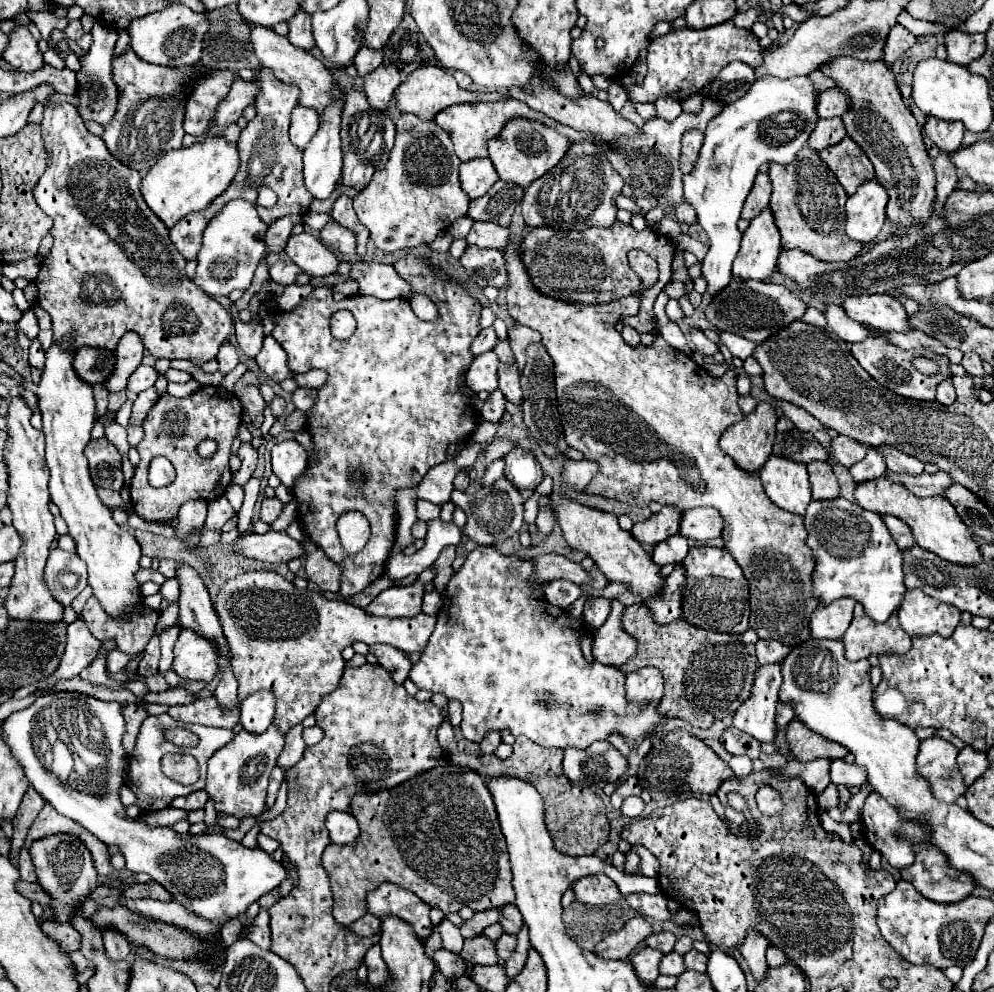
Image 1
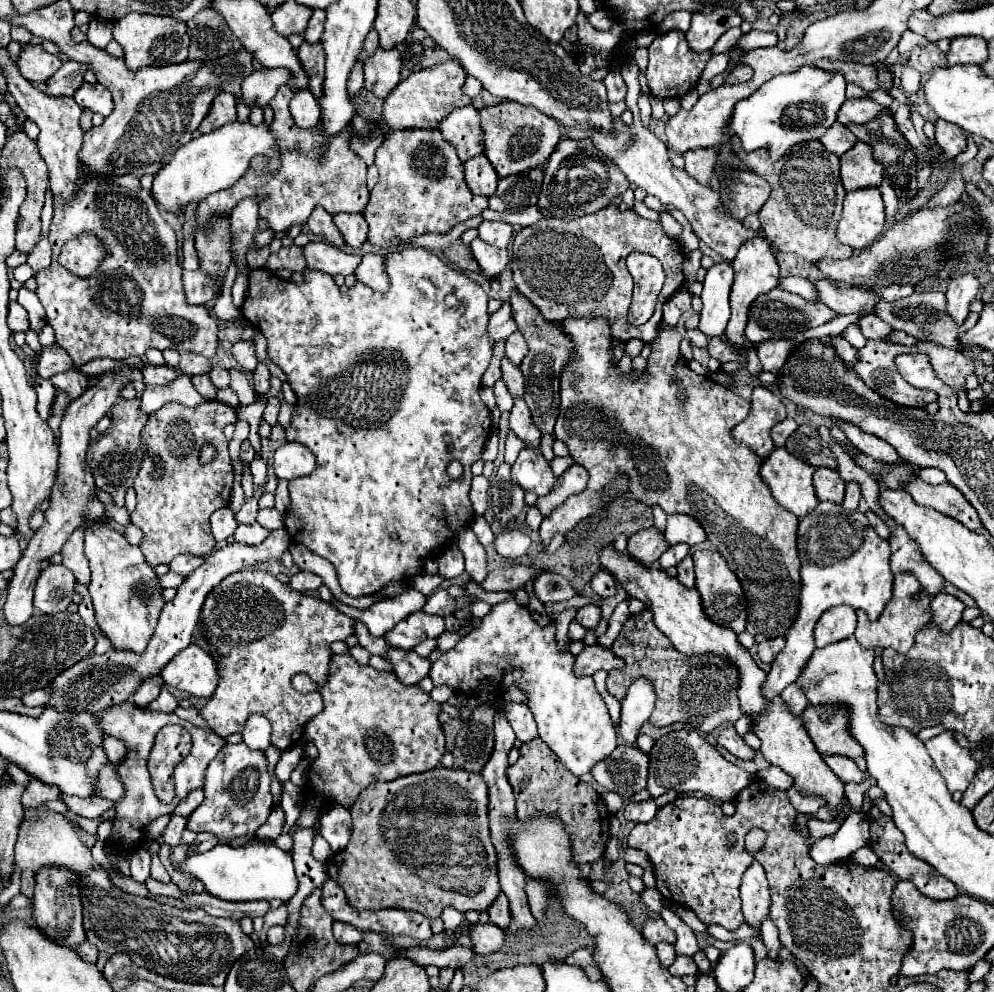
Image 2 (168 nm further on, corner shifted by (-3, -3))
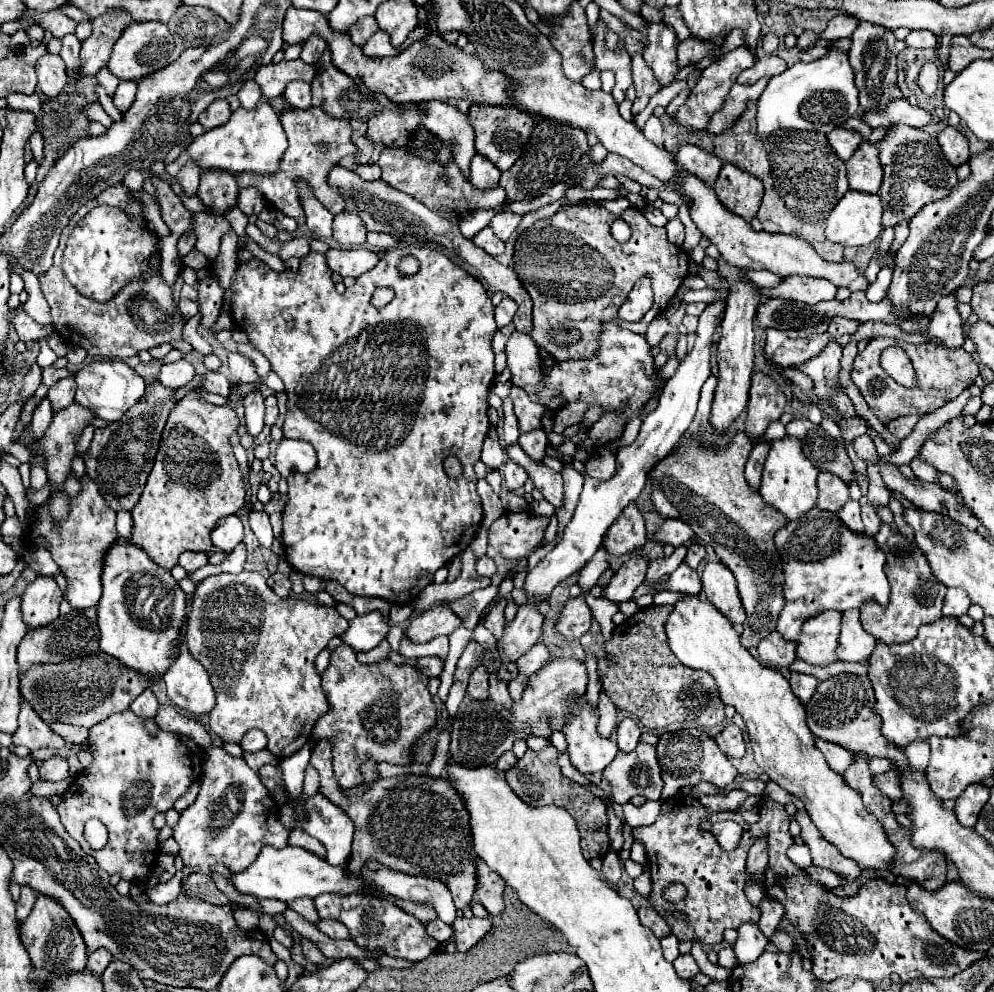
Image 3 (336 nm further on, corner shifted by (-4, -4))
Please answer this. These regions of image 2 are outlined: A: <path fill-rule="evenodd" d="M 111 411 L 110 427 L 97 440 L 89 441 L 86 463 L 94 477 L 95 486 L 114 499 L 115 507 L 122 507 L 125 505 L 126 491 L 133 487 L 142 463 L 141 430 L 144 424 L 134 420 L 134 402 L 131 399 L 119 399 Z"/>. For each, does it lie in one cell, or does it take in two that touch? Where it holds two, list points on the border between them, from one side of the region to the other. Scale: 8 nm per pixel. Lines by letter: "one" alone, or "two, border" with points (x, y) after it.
A: one

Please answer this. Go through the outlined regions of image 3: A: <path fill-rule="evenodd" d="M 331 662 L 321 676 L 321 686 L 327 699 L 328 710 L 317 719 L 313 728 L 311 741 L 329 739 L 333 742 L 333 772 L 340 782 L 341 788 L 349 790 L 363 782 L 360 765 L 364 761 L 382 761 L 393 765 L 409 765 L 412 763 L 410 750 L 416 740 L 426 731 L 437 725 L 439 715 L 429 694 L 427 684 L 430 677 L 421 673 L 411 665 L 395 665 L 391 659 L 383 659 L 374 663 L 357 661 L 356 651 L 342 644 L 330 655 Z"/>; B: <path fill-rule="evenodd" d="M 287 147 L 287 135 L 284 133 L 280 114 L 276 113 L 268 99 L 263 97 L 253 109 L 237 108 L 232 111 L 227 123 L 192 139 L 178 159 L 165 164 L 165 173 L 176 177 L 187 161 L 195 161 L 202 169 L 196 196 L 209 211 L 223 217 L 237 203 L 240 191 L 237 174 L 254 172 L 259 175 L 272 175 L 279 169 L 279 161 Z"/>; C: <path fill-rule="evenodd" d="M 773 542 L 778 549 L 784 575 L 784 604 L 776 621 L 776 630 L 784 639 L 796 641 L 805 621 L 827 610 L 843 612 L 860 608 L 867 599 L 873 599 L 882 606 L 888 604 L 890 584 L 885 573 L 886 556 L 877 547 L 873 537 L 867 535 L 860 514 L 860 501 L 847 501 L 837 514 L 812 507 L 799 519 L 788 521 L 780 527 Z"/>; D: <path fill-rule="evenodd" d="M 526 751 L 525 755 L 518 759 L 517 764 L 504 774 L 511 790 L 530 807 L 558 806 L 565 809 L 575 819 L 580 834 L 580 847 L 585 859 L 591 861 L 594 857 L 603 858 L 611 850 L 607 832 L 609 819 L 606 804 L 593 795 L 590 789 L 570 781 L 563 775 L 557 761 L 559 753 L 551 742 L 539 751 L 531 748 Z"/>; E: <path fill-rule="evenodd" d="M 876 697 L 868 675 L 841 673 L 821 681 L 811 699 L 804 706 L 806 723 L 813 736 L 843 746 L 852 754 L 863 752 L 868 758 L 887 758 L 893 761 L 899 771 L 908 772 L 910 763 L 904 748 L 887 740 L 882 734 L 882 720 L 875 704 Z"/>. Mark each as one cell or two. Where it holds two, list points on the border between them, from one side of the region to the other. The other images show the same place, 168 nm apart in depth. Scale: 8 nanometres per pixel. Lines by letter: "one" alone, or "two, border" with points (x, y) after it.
A: one
B: two, border (202, 169), (223, 168), (235, 176)
C: two, border (835, 514), (850, 531), (858, 535), (866, 535)
D: one
E: one

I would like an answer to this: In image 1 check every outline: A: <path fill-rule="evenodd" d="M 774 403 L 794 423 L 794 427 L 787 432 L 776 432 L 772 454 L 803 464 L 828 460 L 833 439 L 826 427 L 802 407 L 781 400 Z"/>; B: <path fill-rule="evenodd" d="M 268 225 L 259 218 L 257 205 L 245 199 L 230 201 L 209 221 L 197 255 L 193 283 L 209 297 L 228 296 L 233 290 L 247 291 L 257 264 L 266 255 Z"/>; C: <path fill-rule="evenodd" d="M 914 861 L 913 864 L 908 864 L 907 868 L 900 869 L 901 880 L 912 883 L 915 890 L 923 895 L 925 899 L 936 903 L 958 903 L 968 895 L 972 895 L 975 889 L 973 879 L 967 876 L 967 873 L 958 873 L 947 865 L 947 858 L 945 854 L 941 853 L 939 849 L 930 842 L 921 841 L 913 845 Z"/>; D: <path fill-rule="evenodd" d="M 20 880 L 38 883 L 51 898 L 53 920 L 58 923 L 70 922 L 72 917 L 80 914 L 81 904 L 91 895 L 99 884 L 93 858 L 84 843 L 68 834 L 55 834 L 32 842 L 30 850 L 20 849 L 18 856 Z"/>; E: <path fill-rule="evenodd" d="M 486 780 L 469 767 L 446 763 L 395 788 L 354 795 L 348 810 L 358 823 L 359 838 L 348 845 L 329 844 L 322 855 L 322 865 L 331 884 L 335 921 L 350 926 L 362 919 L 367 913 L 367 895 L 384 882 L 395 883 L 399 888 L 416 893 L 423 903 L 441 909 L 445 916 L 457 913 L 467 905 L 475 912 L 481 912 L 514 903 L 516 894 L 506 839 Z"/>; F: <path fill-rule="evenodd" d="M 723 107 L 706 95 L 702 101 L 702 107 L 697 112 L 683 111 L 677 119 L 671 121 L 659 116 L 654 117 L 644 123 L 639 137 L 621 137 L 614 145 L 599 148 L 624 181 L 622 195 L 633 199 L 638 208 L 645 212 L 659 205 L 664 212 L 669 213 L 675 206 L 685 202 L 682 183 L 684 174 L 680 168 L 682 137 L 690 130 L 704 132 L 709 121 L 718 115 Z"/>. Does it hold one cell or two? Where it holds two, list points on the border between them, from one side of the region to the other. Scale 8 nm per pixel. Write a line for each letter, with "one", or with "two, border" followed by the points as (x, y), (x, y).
A: two, border (794, 427), (807, 431), (828, 451)
B: one
C: one
D: two, border (29, 850), (28, 853), (32, 861), (36, 882)
E: one
F: one

